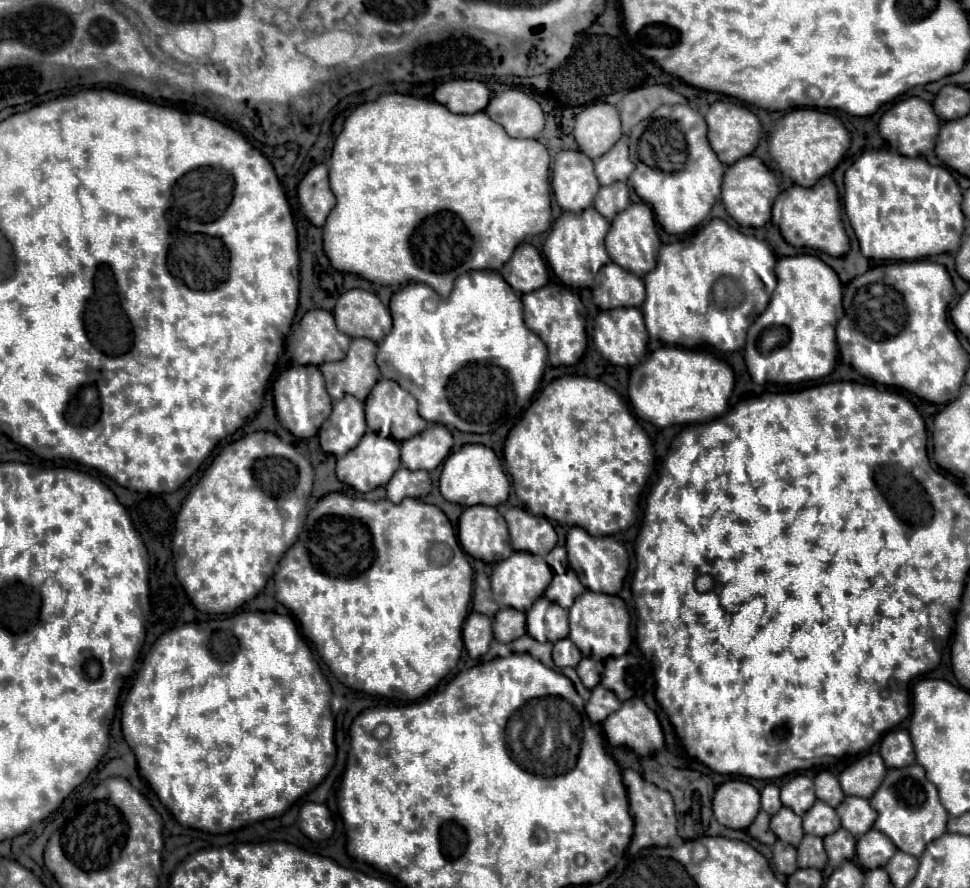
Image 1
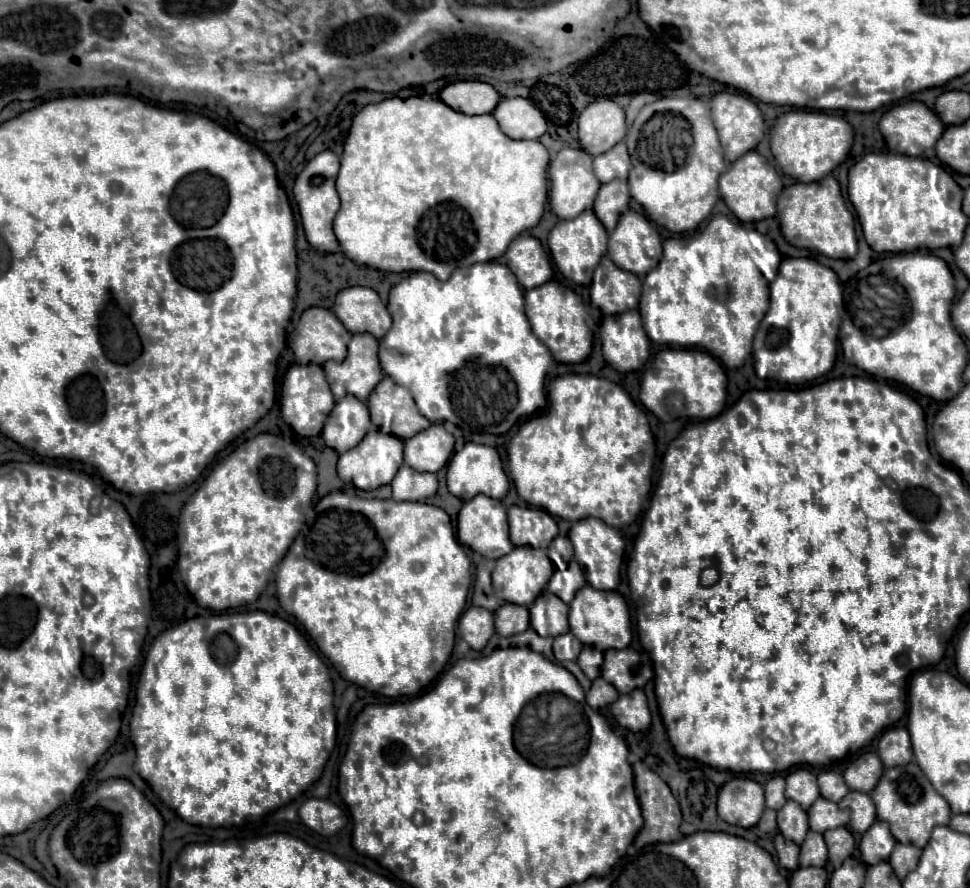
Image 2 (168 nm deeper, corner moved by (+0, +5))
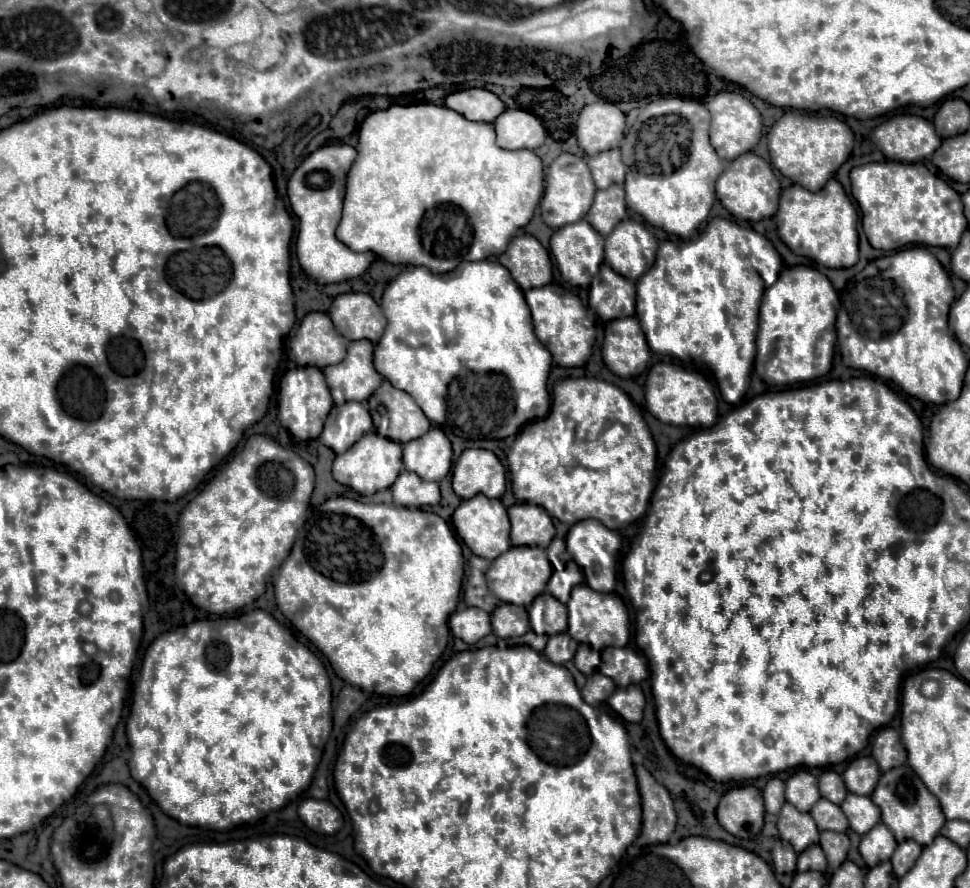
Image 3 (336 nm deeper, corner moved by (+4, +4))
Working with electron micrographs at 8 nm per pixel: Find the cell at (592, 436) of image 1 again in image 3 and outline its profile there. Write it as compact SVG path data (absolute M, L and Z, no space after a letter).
M566 378L554 386L550 414L520 430L507 455L507 467L512 490L518 500L542 506L552 518L564 524L596 518L610 530L620 530L622 526L638 520L648 508L654 490L656 444L642 412L624 390L596 378Z

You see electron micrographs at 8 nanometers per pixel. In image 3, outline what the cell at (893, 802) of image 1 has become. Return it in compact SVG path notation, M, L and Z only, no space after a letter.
M900 766L900 768L892 768L892 770L884 772L872 794L872 802L876 806L880 806L882 822L892 830L896 842L914 840L922 846L928 846L934 842L934 838L938 836L940 828L946 822L936 796L930 794L930 790L914 774L914 770L910 766Z

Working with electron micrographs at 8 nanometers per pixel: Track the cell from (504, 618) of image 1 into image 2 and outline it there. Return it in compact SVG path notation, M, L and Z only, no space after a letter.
M506 603L494 613L496 621L496 633L502 637L510 637L516 633L522 633L530 627L528 623L528 609L522 605L512 605Z

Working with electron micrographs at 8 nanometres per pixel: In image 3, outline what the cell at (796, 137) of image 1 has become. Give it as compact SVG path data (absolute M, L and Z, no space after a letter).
M786 112L767 133L772 164L792 182L806 190L820 190L836 170L848 160L854 148L854 134L846 122L836 116L818 116L806 112Z

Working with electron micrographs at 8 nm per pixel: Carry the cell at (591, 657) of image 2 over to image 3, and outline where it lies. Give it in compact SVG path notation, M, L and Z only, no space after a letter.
M580 644L578 652L574 656L574 664L582 674L590 676L592 672L596 672L596 668L600 664L600 654L596 650L592 650L588 644Z

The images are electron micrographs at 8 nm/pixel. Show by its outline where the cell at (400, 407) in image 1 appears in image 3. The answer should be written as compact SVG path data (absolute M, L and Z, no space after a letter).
M386 380L368 400L368 408L376 432L400 444L424 436L432 426L412 396L394 388Z

